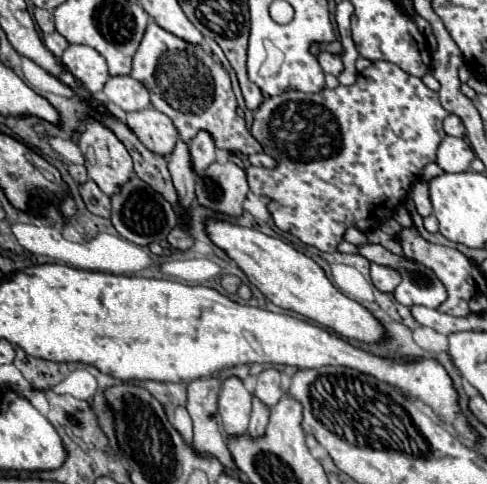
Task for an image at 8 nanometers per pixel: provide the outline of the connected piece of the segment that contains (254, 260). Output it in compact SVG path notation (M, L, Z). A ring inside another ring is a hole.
M220 219L206 221L206 235L244 271L248 281L256 285L262 291L262 295L268 297L274 305L300 313L346 339L372 343L386 337L382 323L366 307L362 307L354 299L340 293L328 281L328 277L324 275L322 267L316 261L296 251L292 245L284 243L282 239L264 235L256 229L248 229L230 221L220 221Z

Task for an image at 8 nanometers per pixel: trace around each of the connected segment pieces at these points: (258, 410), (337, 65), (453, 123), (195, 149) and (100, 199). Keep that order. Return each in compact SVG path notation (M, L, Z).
M254 397L252 417L250 417L250 429L248 429L248 435L250 435L250 437L262 437L262 435L264 435L264 429L266 429L266 425L268 425L268 415L270 415L270 409L264 407L264 403L260 403L260 401Z
M322 51L322 53L318 55L318 61L320 61L320 65L322 65L324 73L340 75L340 73L342 73L342 69L344 69L342 59L340 59L340 57L336 57L336 55L332 55L332 53L326 53L326 51Z
M448 115L444 119L444 131L446 131L446 135L452 135L452 137L464 137L466 135L464 125L462 125L460 117L456 117L456 115Z
M198 131L198 135L190 141L192 163L196 163L196 171L212 165L216 161L216 143L208 131Z
M86 181L84 185L80 185L80 195L90 213L110 217L110 197L102 193L94 181Z

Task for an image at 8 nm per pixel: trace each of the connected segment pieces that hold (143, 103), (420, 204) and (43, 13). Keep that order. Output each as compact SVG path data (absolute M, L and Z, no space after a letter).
M130 75L110 77L104 85L104 93L112 103L122 107L124 111L142 111L150 107L148 89Z
M416 181L412 185L412 201L416 205L416 211L420 213L422 217L428 217L432 213L432 205L430 205L429 188L426 181Z
M34 9L34 19L38 23L38 27L42 29L42 33L54 33L56 27L54 27L54 17L50 11L46 9Z

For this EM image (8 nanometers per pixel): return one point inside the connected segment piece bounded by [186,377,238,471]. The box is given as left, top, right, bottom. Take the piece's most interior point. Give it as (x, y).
(203, 393)

